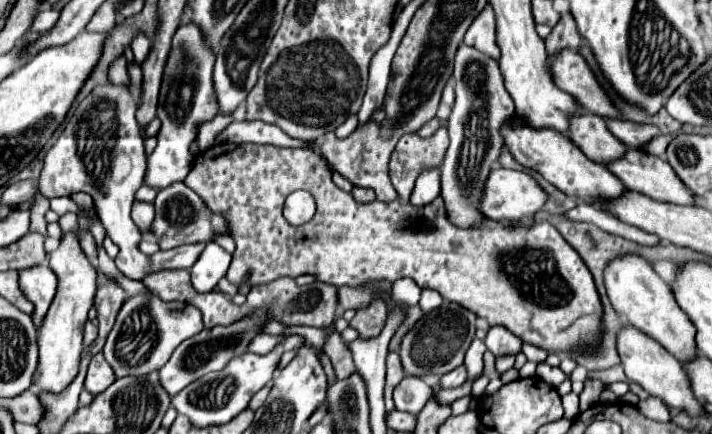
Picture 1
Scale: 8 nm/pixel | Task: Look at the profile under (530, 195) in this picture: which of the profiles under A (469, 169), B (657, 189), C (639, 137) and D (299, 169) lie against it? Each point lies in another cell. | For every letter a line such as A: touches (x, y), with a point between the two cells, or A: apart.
A: touches (482, 191)
B: apart
C: apart
D: touches (495, 219)

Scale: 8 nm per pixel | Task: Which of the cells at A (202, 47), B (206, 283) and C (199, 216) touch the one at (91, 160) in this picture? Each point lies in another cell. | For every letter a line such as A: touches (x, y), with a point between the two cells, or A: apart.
A: touches (145, 170)
B: touches (197, 257)
C: touches (183, 244)

